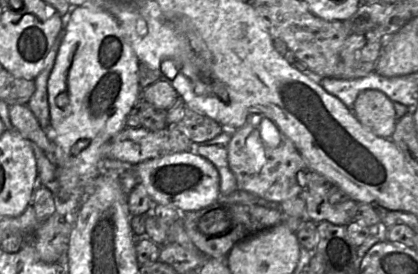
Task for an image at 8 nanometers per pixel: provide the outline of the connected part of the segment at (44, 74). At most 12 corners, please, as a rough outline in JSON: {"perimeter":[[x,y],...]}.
{"perimeter":[[70,21],[61,30],[34,80],[27,103],[40,126],[49,129],[48,79]]}

